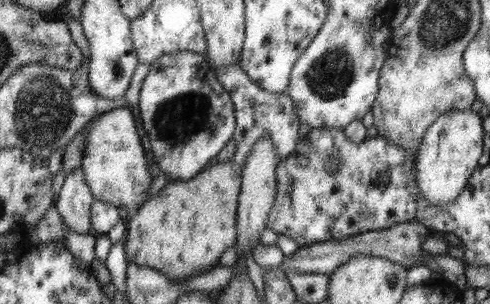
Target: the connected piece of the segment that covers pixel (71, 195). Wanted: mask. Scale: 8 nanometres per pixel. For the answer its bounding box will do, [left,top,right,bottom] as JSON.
[55,167,94,234]

